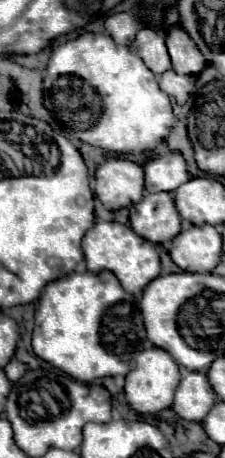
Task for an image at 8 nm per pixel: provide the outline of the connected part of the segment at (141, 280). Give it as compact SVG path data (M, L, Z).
M96 222L82 238L82 250L86 258L88 272L100 272L110 270L116 274L124 290L130 294L140 294L152 278L160 276L160 258L152 242L140 238L132 232L130 226L118 224L118 222Z

